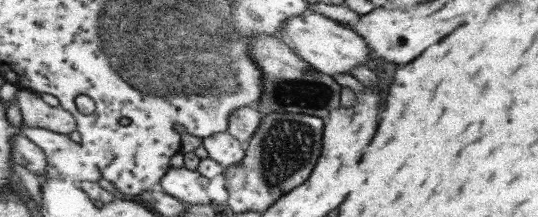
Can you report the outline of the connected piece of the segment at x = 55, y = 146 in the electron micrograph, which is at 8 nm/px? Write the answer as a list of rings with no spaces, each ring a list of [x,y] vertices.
[[[23,124],[22,133],[44,149],[50,165],[56,167],[64,179],[76,181],[100,181],[103,170],[98,161],[81,144],[72,140],[70,134],[58,133],[44,127],[30,127]]]

